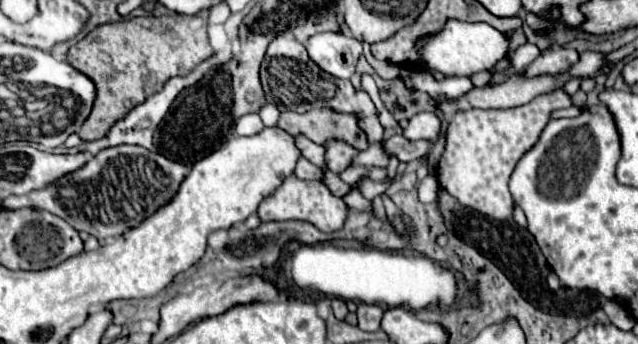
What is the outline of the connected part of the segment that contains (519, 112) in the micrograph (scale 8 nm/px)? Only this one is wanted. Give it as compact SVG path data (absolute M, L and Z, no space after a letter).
M544 93L528 105L512 109L470 109L456 113L446 131L446 149L438 163L438 183L474 211L500 221L512 217L514 201L508 191L510 173L518 159L538 141L540 131L550 119L550 111L570 105L568 95Z

